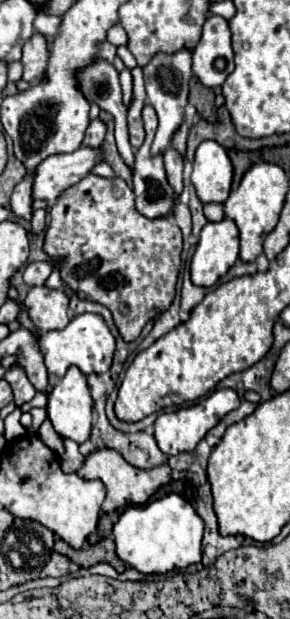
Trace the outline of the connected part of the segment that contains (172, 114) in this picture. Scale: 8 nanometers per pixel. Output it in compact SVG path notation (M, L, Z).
M187 50L175 52L175 54L157 54L145 68L145 90L147 90L147 102L155 108L157 118L159 118L159 128L155 132L153 144L151 144L151 154L163 154L173 140L173 134L179 130L183 124L183 108L187 106L187 94L189 94L189 80L193 76L191 72L191 54Z

